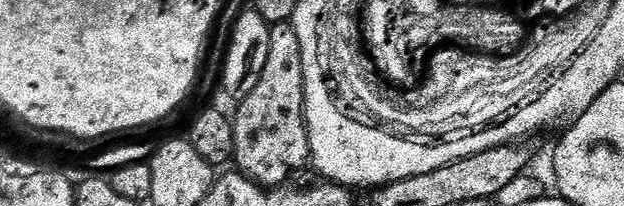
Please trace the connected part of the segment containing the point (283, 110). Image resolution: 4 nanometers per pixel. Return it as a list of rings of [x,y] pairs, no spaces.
[[[292,21],[275,22],[269,27],[271,45],[267,65],[259,84],[240,99],[241,107],[232,115],[235,132],[235,166],[245,177],[266,188],[281,188],[292,174],[310,165],[309,133],[305,123],[305,81],[303,52]]]

